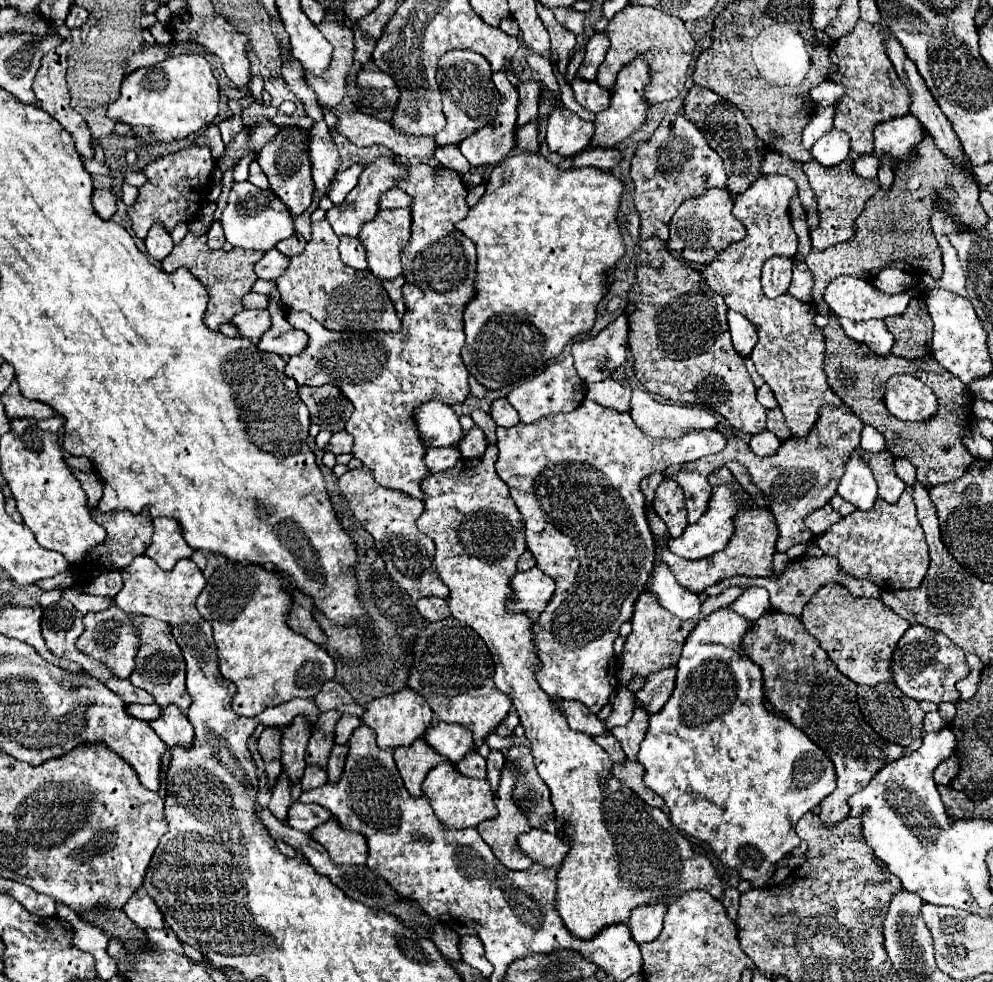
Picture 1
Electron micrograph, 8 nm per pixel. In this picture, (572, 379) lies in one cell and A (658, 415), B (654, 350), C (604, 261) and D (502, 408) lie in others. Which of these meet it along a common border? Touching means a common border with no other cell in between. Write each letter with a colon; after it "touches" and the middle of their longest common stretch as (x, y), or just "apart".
A: apart
B: apart
C: touches (528, 377)
D: touches (514, 408)

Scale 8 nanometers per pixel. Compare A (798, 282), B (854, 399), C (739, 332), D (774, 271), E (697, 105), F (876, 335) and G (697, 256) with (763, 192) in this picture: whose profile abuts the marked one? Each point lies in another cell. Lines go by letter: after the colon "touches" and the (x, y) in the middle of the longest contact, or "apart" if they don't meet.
A: touches (797, 298)
B: touches (824, 371)
C: touches (751, 323)
D: touches (760, 276)
E: touches (750, 186)
F: touches (815, 322)
G: touches (736, 241)

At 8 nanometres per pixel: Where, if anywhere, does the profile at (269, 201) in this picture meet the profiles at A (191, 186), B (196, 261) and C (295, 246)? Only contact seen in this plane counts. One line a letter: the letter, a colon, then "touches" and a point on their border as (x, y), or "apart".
A: apart
B: touches (249, 249)
C: touches (284, 239)

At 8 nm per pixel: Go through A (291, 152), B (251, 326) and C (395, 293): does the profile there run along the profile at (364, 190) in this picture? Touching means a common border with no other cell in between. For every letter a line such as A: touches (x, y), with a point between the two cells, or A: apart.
A: apart
B: apart
C: apart

